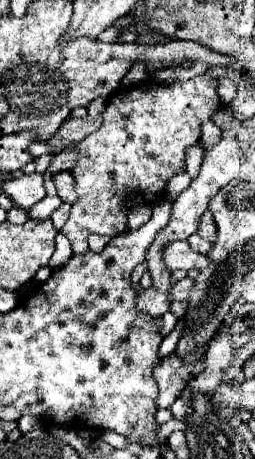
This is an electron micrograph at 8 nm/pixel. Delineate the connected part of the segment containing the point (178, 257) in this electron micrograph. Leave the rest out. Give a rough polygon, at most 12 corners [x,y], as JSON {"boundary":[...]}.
{"boundary":[[188,241],[164,249],[170,271],[204,269],[208,255],[194,251]]}

